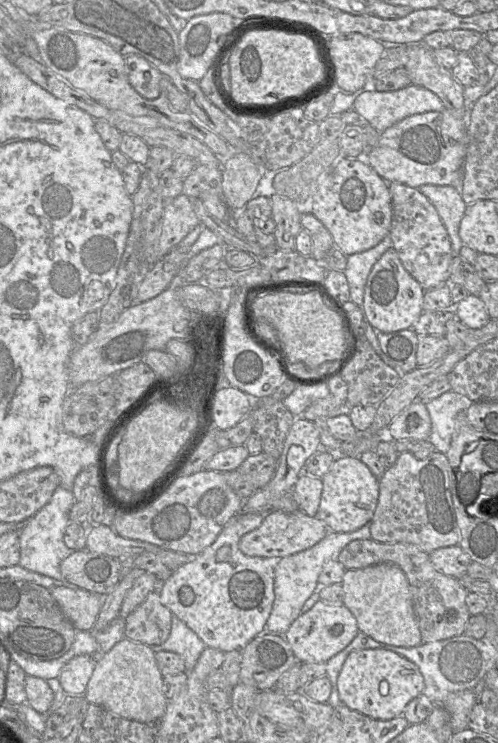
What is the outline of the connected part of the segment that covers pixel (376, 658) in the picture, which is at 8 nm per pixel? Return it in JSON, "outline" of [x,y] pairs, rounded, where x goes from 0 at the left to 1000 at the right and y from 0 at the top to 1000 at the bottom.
{"outline":[[[765,872],[707,878],[677,914],[687,949],[761,969],[805,964],[815,949],[847,934],[851,926],[851,913],[835,894],[795,878]]]}

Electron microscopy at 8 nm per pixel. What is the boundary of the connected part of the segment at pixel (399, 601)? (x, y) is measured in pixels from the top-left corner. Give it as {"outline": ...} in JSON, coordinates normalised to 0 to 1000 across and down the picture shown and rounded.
{"outline":[[[765,758],[729,766],[695,767],[685,787],[691,795],[689,814],[713,830],[725,852],[757,864],[797,871],[833,871],[849,865],[823,787],[803,763]]]}

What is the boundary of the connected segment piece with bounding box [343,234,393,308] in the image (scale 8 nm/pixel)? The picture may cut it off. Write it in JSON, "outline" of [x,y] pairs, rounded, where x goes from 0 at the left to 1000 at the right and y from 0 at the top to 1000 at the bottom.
{"outline":[[[779,315],[753,332],[697,345],[697,357],[689,366],[699,378],[705,405],[717,412],[729,412],[735,380],[751,355],[787,332],[787,322]]]}

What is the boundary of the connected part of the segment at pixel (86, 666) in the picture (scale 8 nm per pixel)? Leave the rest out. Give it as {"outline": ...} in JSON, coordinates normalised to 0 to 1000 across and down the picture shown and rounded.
{"outline":[[[157,882],[124,899],[116,915],[135,935],[171,935],[177,918],[191,898],[191,884]]]}

